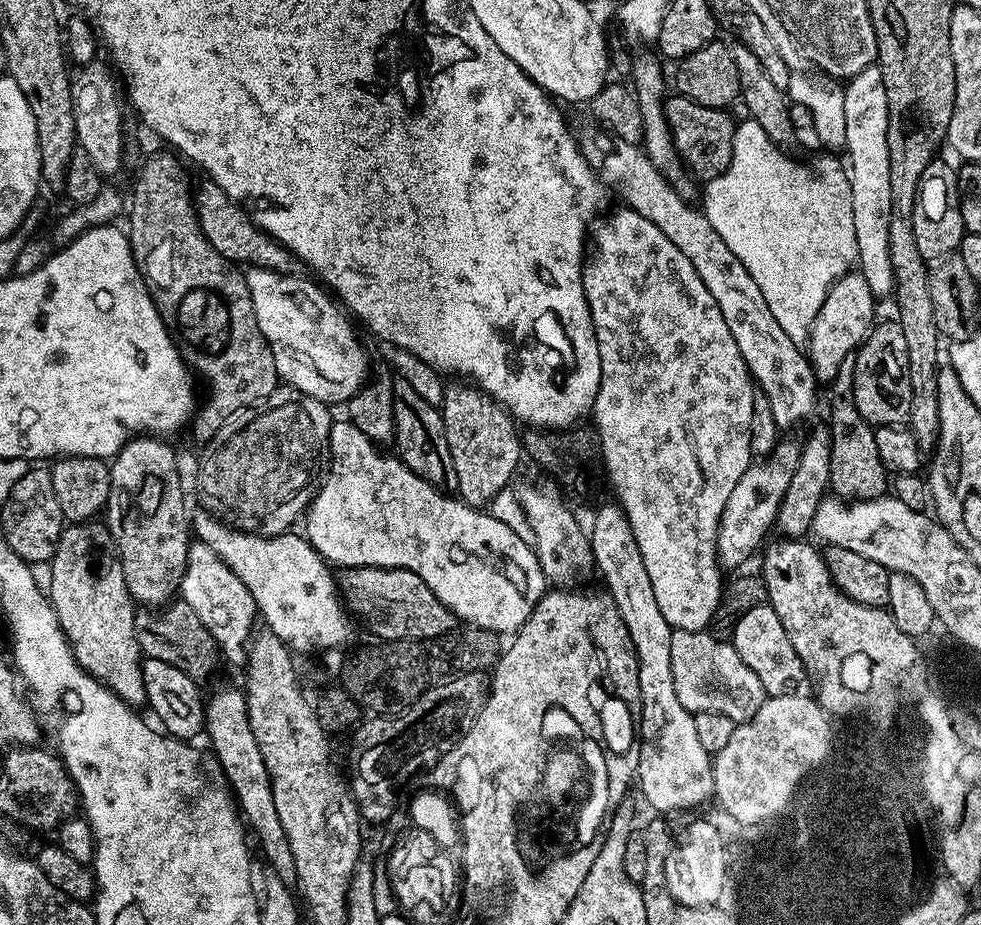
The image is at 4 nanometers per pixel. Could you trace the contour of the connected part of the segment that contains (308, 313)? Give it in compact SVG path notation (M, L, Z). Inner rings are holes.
M249 267L245 271L247 289L250 290L259 332L270 346L277 377L285 385L302 390L308 397L329 406L334 406L336 402L347 403L347 400L367 381L366 354L354 336L348 322L349 317L339 308L335 299L313 279L300 278L296 275L270 271L267 268Z

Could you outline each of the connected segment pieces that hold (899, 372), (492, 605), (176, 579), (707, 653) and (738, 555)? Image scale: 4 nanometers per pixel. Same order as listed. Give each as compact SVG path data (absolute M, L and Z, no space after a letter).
M877 323L868 333L863 344L854 353L856 365L854 366L854 406L858 406L858 414L868 424L873 426L891 425L900 426L907 421L910 414L910 354L906 354L906 334L902 334L899 323Z
M347 418L337 419L333 423L326 452L329 457L332 455L328 477L320 489L315 489L312 503L306 509L306 539L324 561L340 570L410 570L418 574L418 578L422 578L430 590L434 590L438 602L448 607L456 615L457 621L497 634L515 634L524 627L546 593L542 566L531 543L523 541L510 526L487 511L472 508L459 498L449 498L430 482L411 472L395 455L383 456L380 453L383 451Z
M151 434L137 435L111 457L108 469L108 533L112 535L128 593L140 606L163 606L177 595L188 557L190 520L186 512L184 516L184 488L176 469L176 452L168 443Z
M673 629L670 654L674 690L679 702L692 715L718 713L736 723L746 722L760 710L768 697L758 674L738 657L731 643L717 640L713 633Z
M781 439L771 454L752 463L746 474L738 478L738 486L734 486L730 499L726 501L726 510L722 510L716 539L716 555L725 569L742 567L756 551L756 555L761 551L765 543L764 535L776 524L780 503L783 502L786 490L794 478L801 451L799 443Z

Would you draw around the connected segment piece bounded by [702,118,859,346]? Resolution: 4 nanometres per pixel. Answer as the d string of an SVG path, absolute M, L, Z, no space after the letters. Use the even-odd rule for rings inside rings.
M744 118L743 121L741 119L736 125L730 166L722 174L707 181L705 188L708 189L704 192L704 204L702 203L704 217L708 219L710 226L714 226L714 230L718 230L718 234L722 234L722 242L726 242L726 246L730 246L730 250L734 250L734 254L738 254L742 266L746 266L746 270L750 270L754 282L758 282L758 290L762 290L762 298L766 298L766 306L770 306L770 314L774 314L778 326L782 326L782 330L786 330L786 334L790 334L792 341L801 346L807 345L812 323L818 310L822 310L822 302L826 302L828 291L835 286L837 280L841 280L843 276L847 276L849 272L853 271L859 257L858 242L855 240L854 218L852 217L849 173L844 164L842 166L835 160L837 158L835 155L824 155L826 156L816 164L815 176L810 169L795 164L788 157L791 155L787 151L777 148L773 140L766 134L766 130L762 130L762 126L758 126L756 120Z

